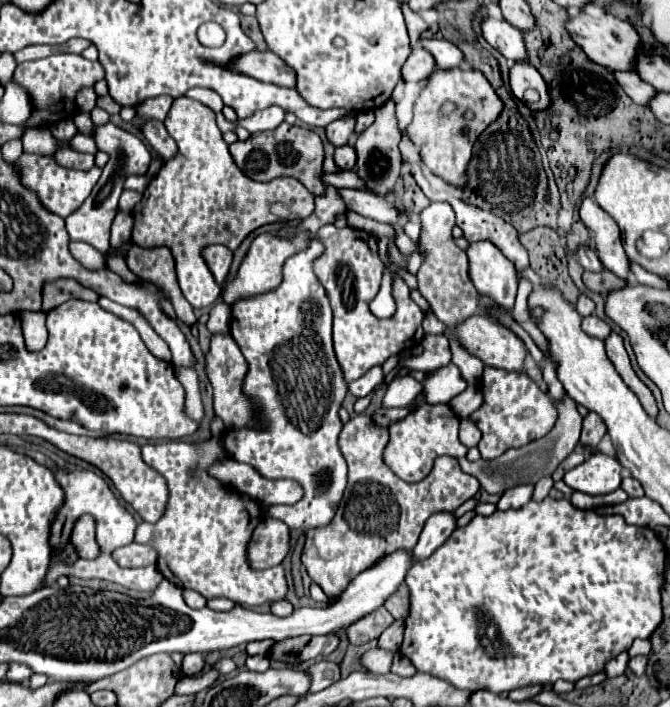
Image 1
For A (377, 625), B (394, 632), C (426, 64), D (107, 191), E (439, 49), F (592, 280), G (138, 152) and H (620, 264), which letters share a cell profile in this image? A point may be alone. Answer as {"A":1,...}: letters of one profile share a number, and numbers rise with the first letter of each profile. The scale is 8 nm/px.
{"A":1,"B":2,"C":3,"D":4,"E":5,"F":6,"G":4,"H":7}

